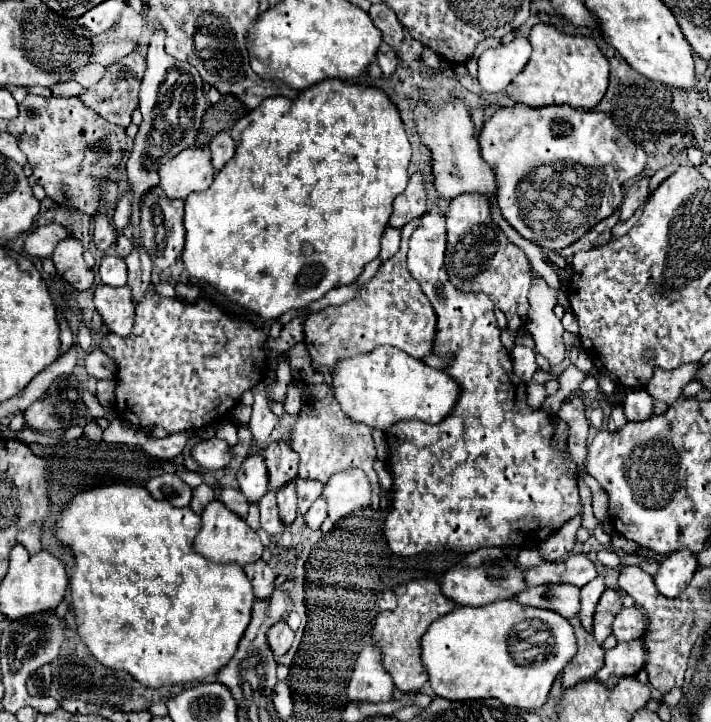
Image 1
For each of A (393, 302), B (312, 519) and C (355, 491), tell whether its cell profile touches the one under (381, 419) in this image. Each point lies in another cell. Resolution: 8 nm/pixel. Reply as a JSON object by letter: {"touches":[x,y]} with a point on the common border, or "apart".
{"A":{"touches":[372,350]},"B":"apart","C":"apart"}

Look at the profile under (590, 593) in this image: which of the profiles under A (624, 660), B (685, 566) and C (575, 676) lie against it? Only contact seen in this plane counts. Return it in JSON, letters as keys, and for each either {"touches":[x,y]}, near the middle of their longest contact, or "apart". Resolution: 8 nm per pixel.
{"A":"apart","B":"apart","C":{"touches":[582,625]}}

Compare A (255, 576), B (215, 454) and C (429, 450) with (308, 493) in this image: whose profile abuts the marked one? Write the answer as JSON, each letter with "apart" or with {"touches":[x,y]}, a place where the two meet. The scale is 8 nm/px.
{"A":"apart","B":"apart","C":"apart"}

